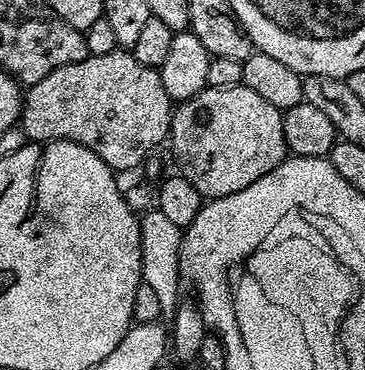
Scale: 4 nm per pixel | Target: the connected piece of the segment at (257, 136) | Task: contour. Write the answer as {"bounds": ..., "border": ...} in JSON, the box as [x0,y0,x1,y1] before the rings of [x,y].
{"bounds":[169,83,288,200],"border":[[[243,83],[232,88],[204,88],[191,100],[182,101],[174,109],[171,117],[169,145],[175,160],[179,163],[178,171],[205,198],[216,200],[229,194],[237,194],[237,190],[245,190],[245,186],[253,186],[257,178],[269,174],[269,170],[277,167],[282,160],[288,159],[285,130],[283,129],[283,112],[269,106],[265,98],[253,94]]]}

